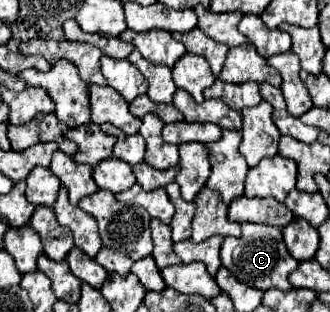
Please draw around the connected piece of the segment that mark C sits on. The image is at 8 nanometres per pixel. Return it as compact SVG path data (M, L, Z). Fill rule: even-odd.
M243 223L243 235L241 237L225 237L221 245L221 261L223 265L249 287L257 287L261 291L267 291L271 287L277 287L281 291L289 291L289 273L297 269L297 261L287 253L287 247L281 239L281 229L269 227L269 225L257 225L257 223Z

